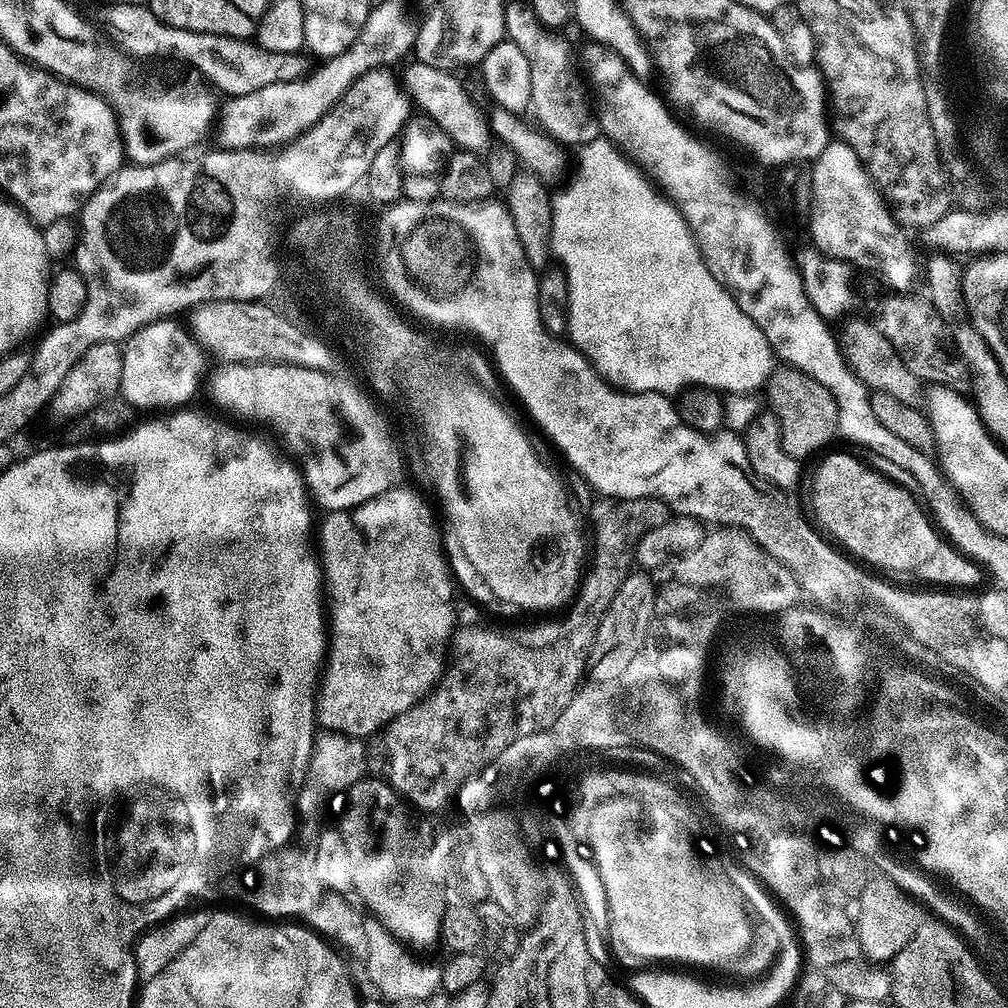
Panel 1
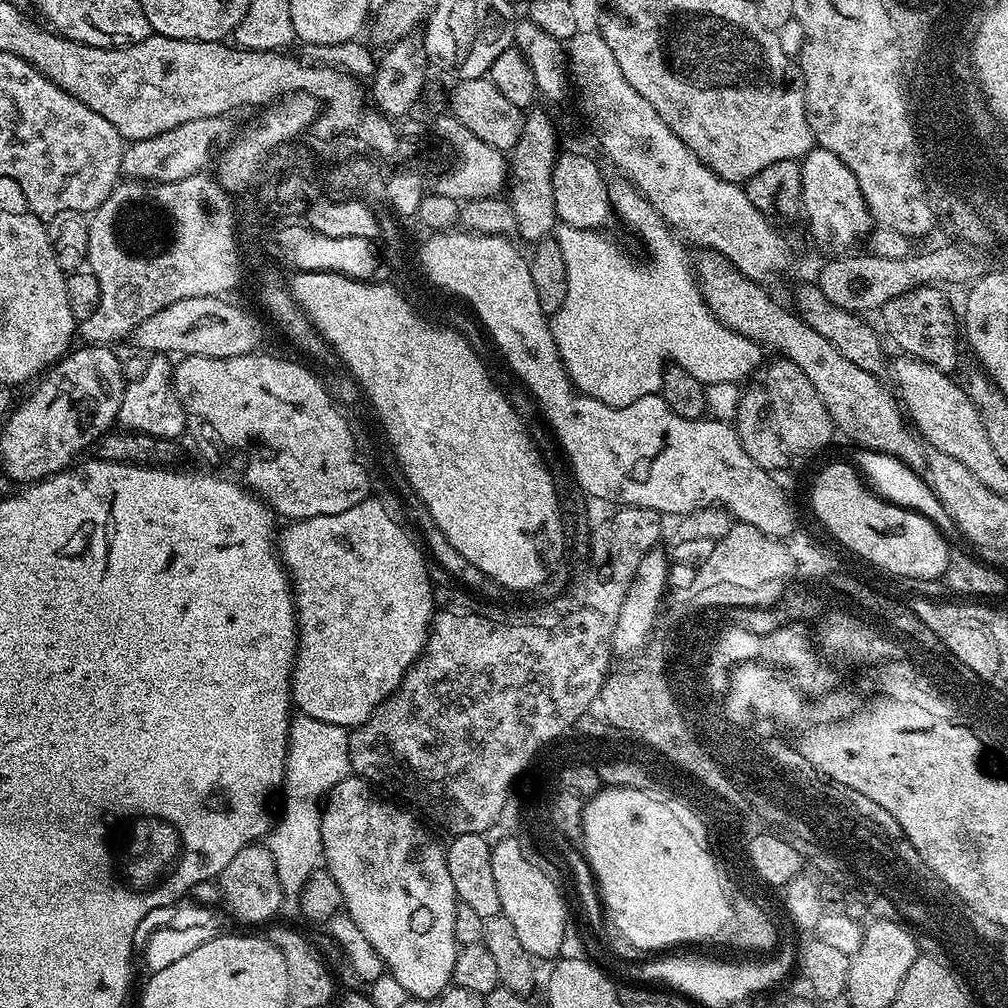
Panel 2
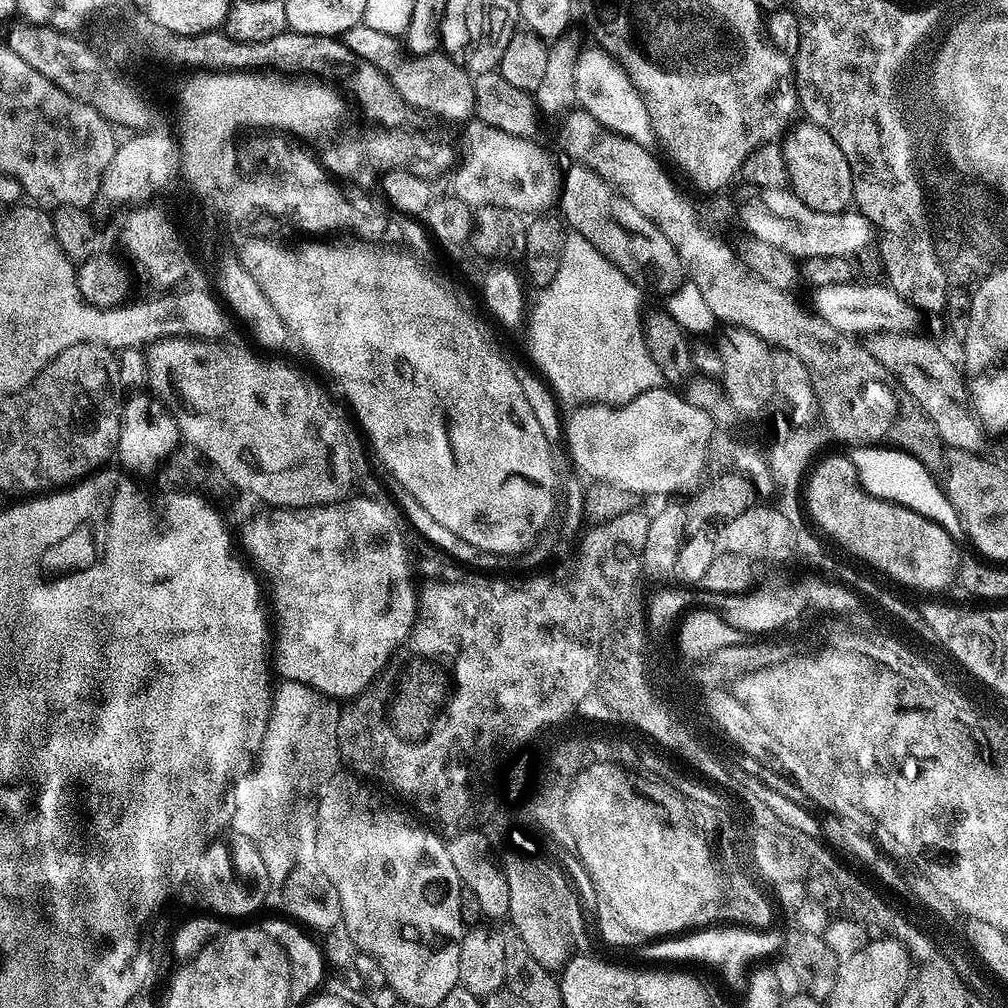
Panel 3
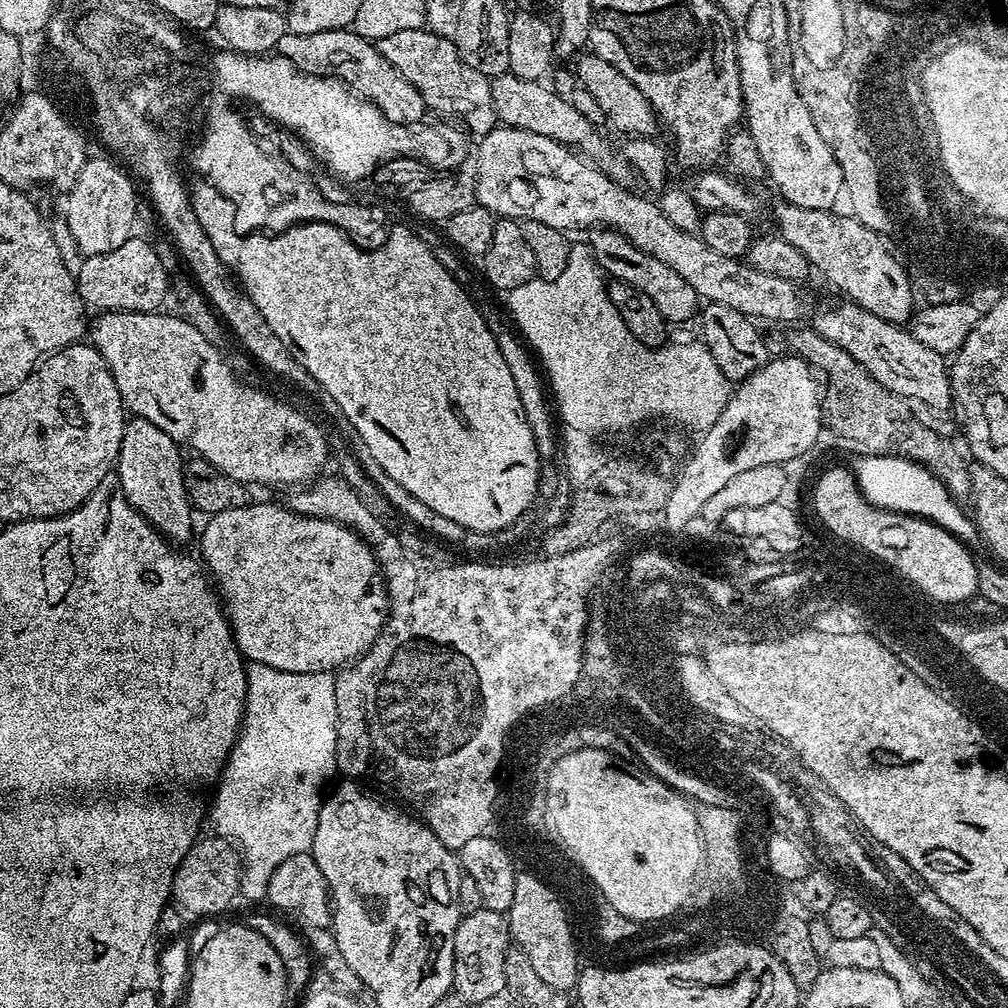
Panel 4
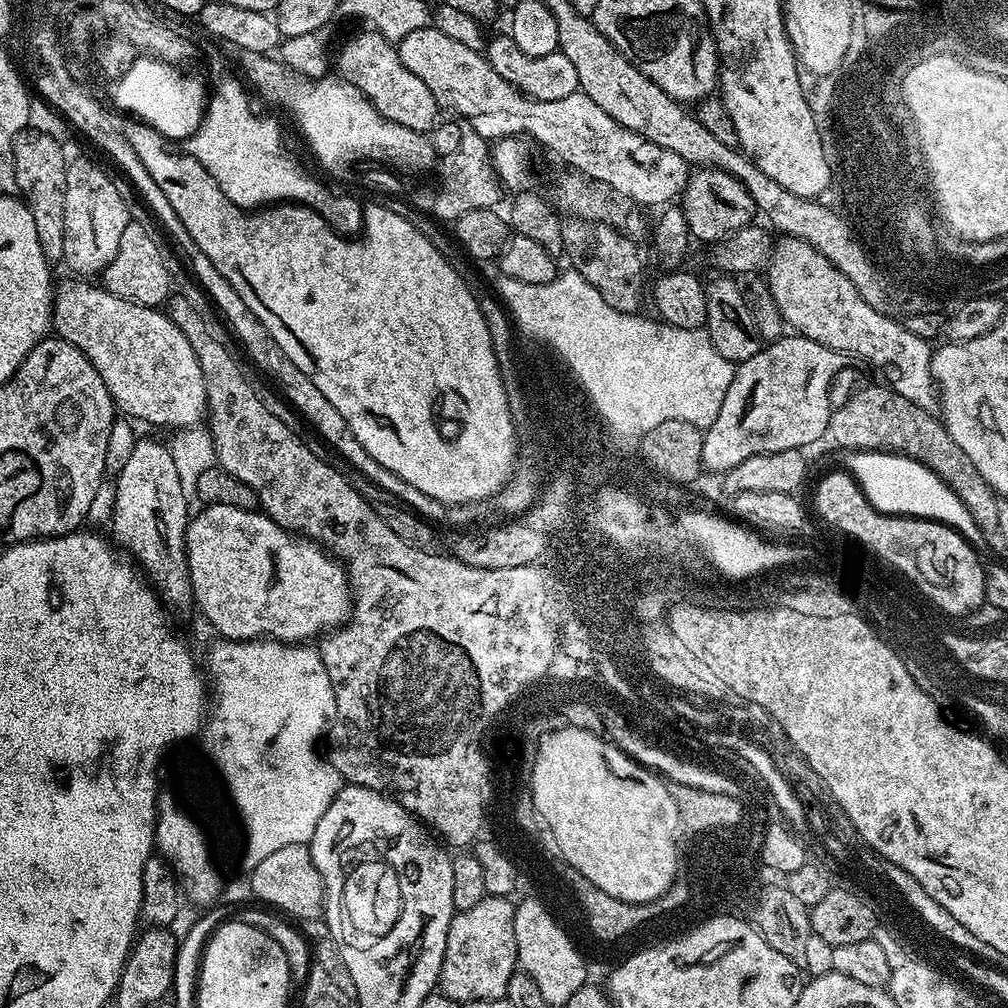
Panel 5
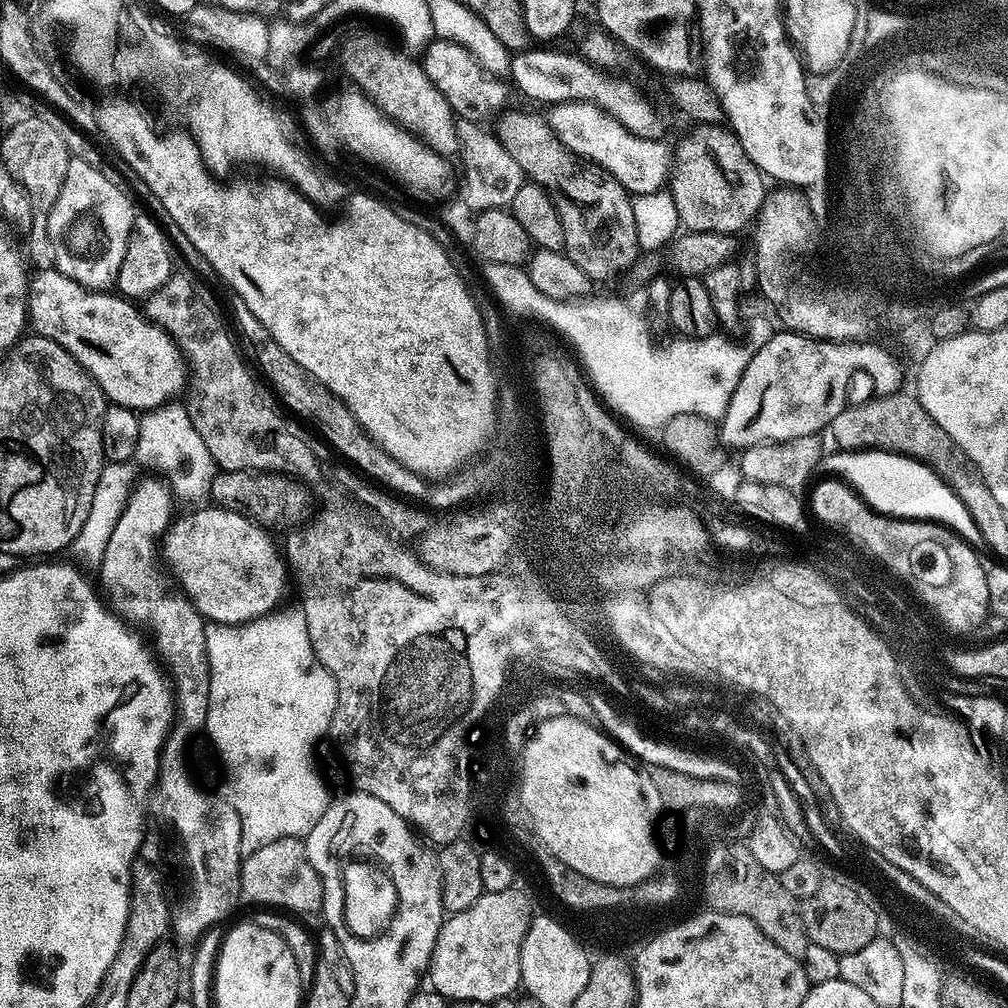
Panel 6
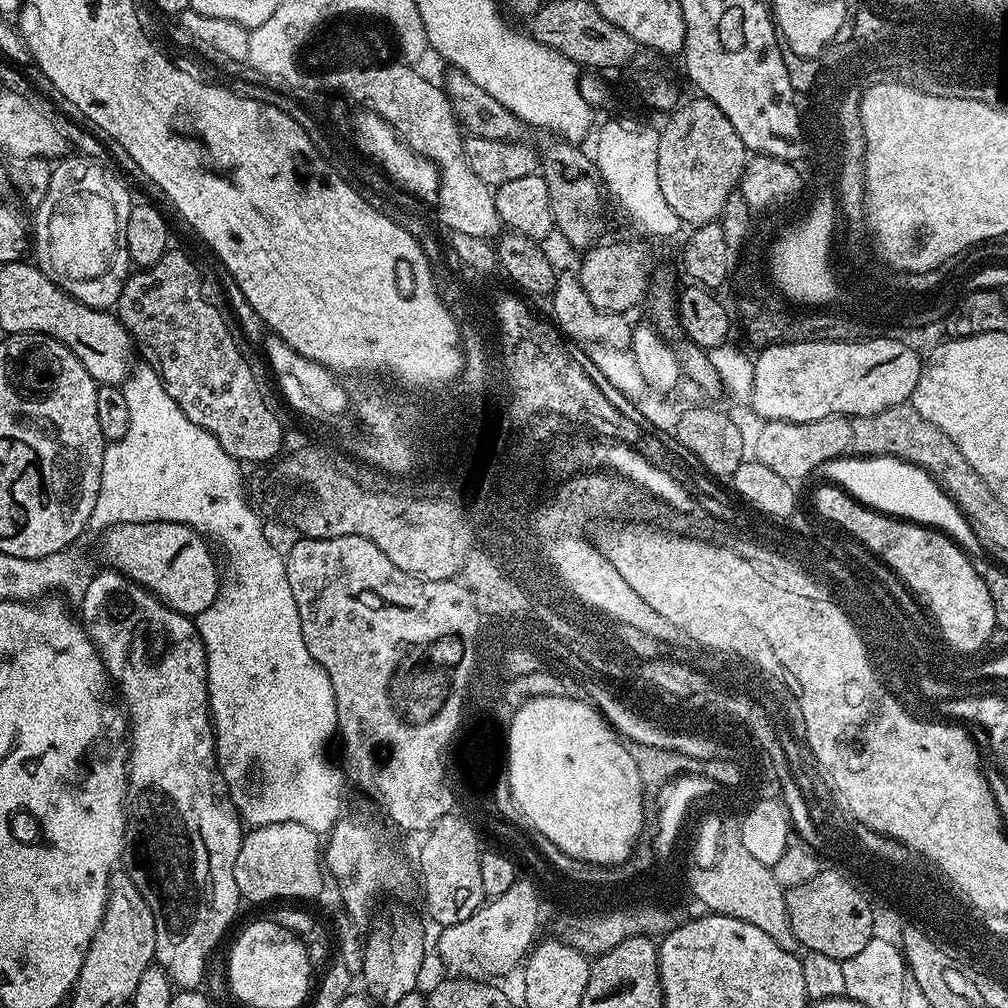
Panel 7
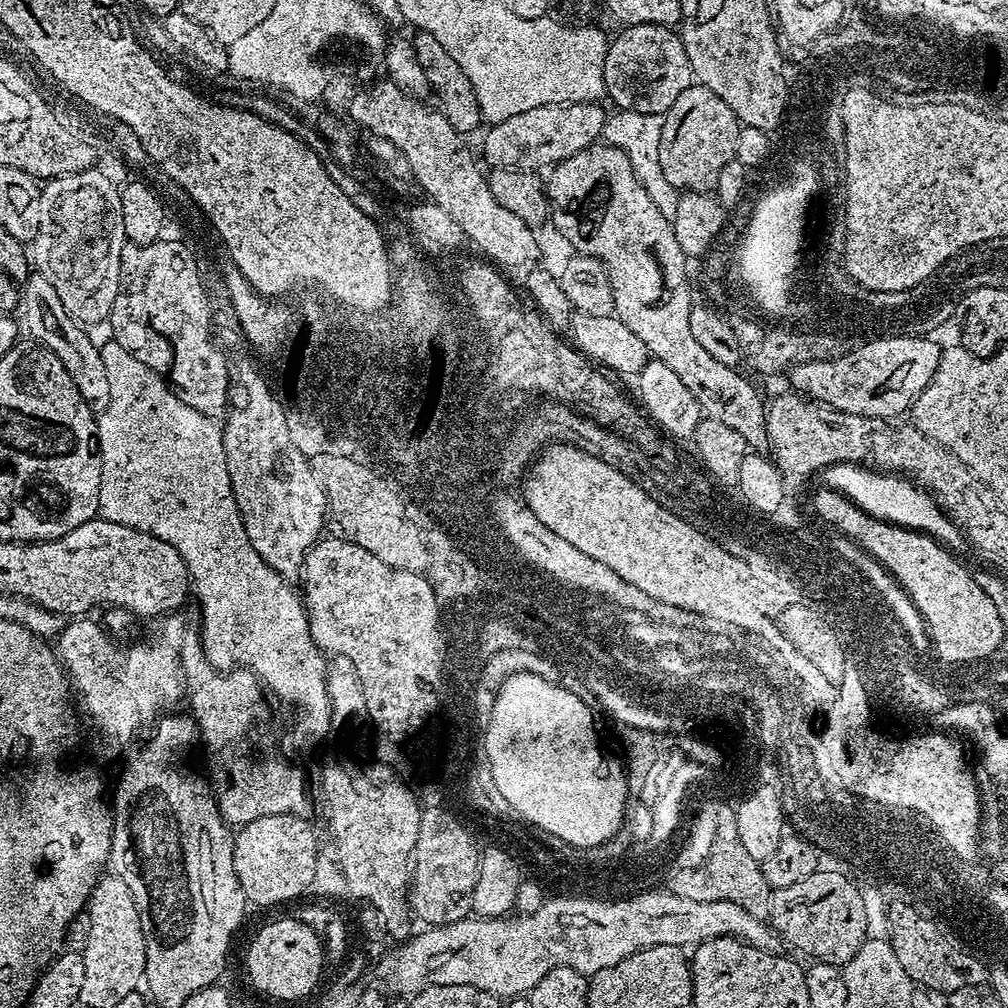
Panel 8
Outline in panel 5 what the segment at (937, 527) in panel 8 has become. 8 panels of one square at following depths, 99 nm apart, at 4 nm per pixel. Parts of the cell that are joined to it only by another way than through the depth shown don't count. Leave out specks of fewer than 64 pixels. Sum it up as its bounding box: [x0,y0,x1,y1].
[835,449,983,540]

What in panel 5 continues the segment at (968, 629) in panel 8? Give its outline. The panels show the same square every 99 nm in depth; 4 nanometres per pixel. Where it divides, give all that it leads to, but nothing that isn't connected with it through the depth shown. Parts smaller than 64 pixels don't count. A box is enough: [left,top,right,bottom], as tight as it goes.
[814,471,985,612]

